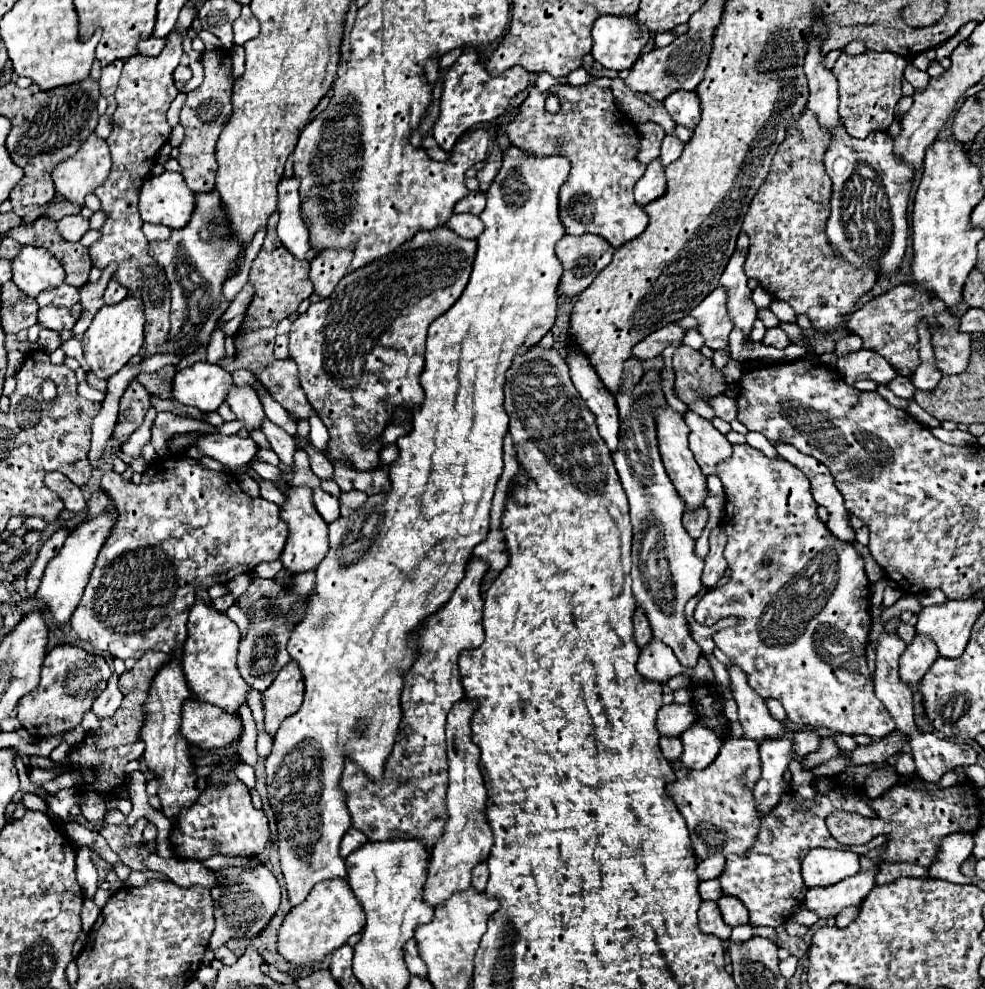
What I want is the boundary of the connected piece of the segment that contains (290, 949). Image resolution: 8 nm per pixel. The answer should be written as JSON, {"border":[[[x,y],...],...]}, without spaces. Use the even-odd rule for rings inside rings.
{"border":[[[335,878],[319,882],[307,896],[307,900],[295,906],[285,918],[277,934],[277,952],[289,964],[301,966],[307,962],[321,962],[327,954],[347,942],[351,934],[361,932],[365,926],[365,914],[357,902],[347,880]]]}

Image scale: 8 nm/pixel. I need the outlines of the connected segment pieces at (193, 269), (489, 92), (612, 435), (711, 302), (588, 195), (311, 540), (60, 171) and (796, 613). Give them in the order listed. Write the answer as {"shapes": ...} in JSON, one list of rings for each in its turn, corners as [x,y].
{"shapes":[[[[217,192],[197,194],[191,222],[181,230],[173,230],[167,242],[149,242],[149,252],[165,268],[171,286],[171,332],[161,352],[187,356],[199,344],[209,342],[217,320],[229,306],[221,294],[221,288],[227,278],[227,270],[241,252],[239,248],[239,244],[229,240],[229,228],[225,224]]],[[[465,50],[459,60],[449,68],[443,82],[441,94],[441,114],[433,126],[433,138],[447,152],[453,148],[455,140],[469,128],[479,122],[493,122],[501,114],[507,112],[511,100],[529,86],[529,72],[521,66],[513,66],[501,76],[489,76],[487,70],[479,62],[479,54],[475,50]]],[[[571,348],[567,352],[567,362],[569,362],[571,380],[577,392],[595,414],[599,434],[609,446],[609,450],[613,452],[615,446],[619,444],[619,416],[617,416],[615,396],[603,386],[595,370],[591,370],[589,360],[581,352],[577,354],[575,348]]],[[[719,286],[695,310],[691,310],[691,316],[699,322],[697,328],[705,338],[705,346],[713,350],[727,348],[729,332],[733,330],[733,322],[729,320],[725,302],[727,302],[725,288]]],[[[593,84],[585,86],[557,86],[561,110],[549,114],[545,110],[547,94],[537,88],[529,90],[529,96],[519,106],[519,114],[507,126],[509,142],[521,148],[529,148],[537,156],[551,154],[557,146],[571,162],[567,182],[559,192],[559,216],[567,228],[567,234],[597,234],[603,236],[613,248],[637,238],[647,226],[647,214],[633,200],[633,186],[643,176],[645,166],[635,160],[637,130],[633,122],[617,108],[609,88]]],[[[291,488],[287,494],[287,504],[281,508],[281,520],[289,524],[289,538],[285,550],[281,552],[283,568],[291,574],[301,574],[303,570],[315,570],[329,550],[327,542],[327,522],[319,518],[319,512],[313,506],[313,492],[309,488]]],[[[91,134],[91,138],[87,138],[87,142],[75,152],[75,156],[71,156],[69,160],[61,162],[55,170],[53,170],[53,182],[55,182],[55,190],[57,194],[65,196],[69,202],[75,202],[79,206],[85,204],[85,196],[91,194],[95,188],[99,188],[111,170],[111,158],[109,158],[109,148],[105,140],[99,140],[95,134]]],[[[735,444],[733,446],[733,456],[719,462],[719,470],[717,470],[719,480],[723,482],[725,494],[727,494],[727,504],[725,504],[725,516],[723,516],[723,530],[727,534],[727,548],[725,548],[725,558],[729,562],[729,570],[731,570],[731,578],[725,586],[713,588],[709,590],[701,602],[695,608],[695,620],[703,626],[713,626],[719,618],[723,616],[737,616],[741,618],[737,628],[727,628],[727,630],[719,630],[713,634],[713,640],[717,644],[717,648],[735,664],[739,666],[745,674],[747,674],[747,682],[749,686],[761,694],[761,698],[777,698],[785,712],[787,718],[797,724],[797,726],[815,726],[815,728],[827,728],[831,732],[843,732],[843,734],[867,734],[875,740],[891,734],[895,730],[895,722],[889,716],[889,712],[885,710],[885,706],[877,700],[873,686],[867,686],[871,682],[869,670],[867,670],[867,642],[869,642],[869,630],[871,630],[871,612],[869,612],[869,580],[867,574],[863,570],[863,558],[861,554],[857,554],[857,550],[849,544],[849,542],[839,542],[839,538],[835,538],[825,522],[819,520],[817,516],[817,502],[811,498],[811,486],[807,482],[807,476],[797,468],[787,464],[787,460],[783,460],[781,456],[777,458],[769,458],[763,452],[751,448],[749,444]]]]}

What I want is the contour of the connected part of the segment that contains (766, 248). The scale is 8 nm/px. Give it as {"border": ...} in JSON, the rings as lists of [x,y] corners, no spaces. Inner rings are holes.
{"border":[[[805,112],[799,116],[779,144],[771,172],[743,218],[743,232],[751,242],[745,274],[755,278],[771,298],[783,300],[795,314],[807,316],[813,328],[835,332],[845,324],[853,306],[871,292],[877,274],[871,270],[857,270],[839,256],[835,258],[825,238],[831,198],[831,180],[823,168],[827,140],[829,136],[819,128],[813,114]]]}

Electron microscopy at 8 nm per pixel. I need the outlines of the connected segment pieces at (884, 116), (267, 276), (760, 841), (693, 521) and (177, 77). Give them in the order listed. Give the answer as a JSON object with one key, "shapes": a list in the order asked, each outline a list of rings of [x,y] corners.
{"shapes":[[[[865,50],[857,56],[841,54],[835,62],[835,78],[839,84],[839,116],[847,132],[855,138],[865,138],[875,130],[887,130],[895,120],[895,104],[901,98],[903,70],[907,60],[891,52]]],[[[271,214],[267,224],[267,236],[265,242],[253,260],[253,266],[249,270],[249,284],[253,286],[253,298],[247,308],[245,320],[241,324],[241,332],[235,336],[235,362],[233,368],[245,368],[251,370],[259,382],[265,386],[265,390],[277,400],[289,414],[293,414],[297,420],[309,420],[313,414],[313,408],[309,406],[309,400],[299,384],[299,372],[291,358],[277,360],[273,354],[275,348],[275,332],[277,324],[287,318],[289,314],[297,312],[297,306],[313,294],[313,284],[307,276],[309,272],[309,260],[297,260],[277,238],[275,226],[277,226],[279,214]]],[[[841,782],[831,784],[829,794],[819,794],[815,802],[801,798],[799,794],[785,794],[771,810],[771,814],[761,818],[761,828],[755,846],[745,856],[729,854],[725,860],[725,870],[719,876],[721,888],[725,894],[737,896],[749,910],[749,922],[777,928],[783,924],[791,912],[803,904],[805,898],[805,884],[799,872],[799,860],[811,848],[837,848],[845,850],[827,830],[825,818],[835,810],[849,810],[857,812],[865,818],[875,818],[877,814],[867,804],[867,796],[857,786],[847,786]]],[[[707,508],[701,510],[685,510],[683,514],[683,526],[689,532],[693,540],[697,540],[703,534],[703,528],[707,524]]],[[[177,66],[173,72],[173,80],[175,80],[175,86],[179,90],[183,90],[185,84],[191,80],[191,68],[189,66]]]]}

